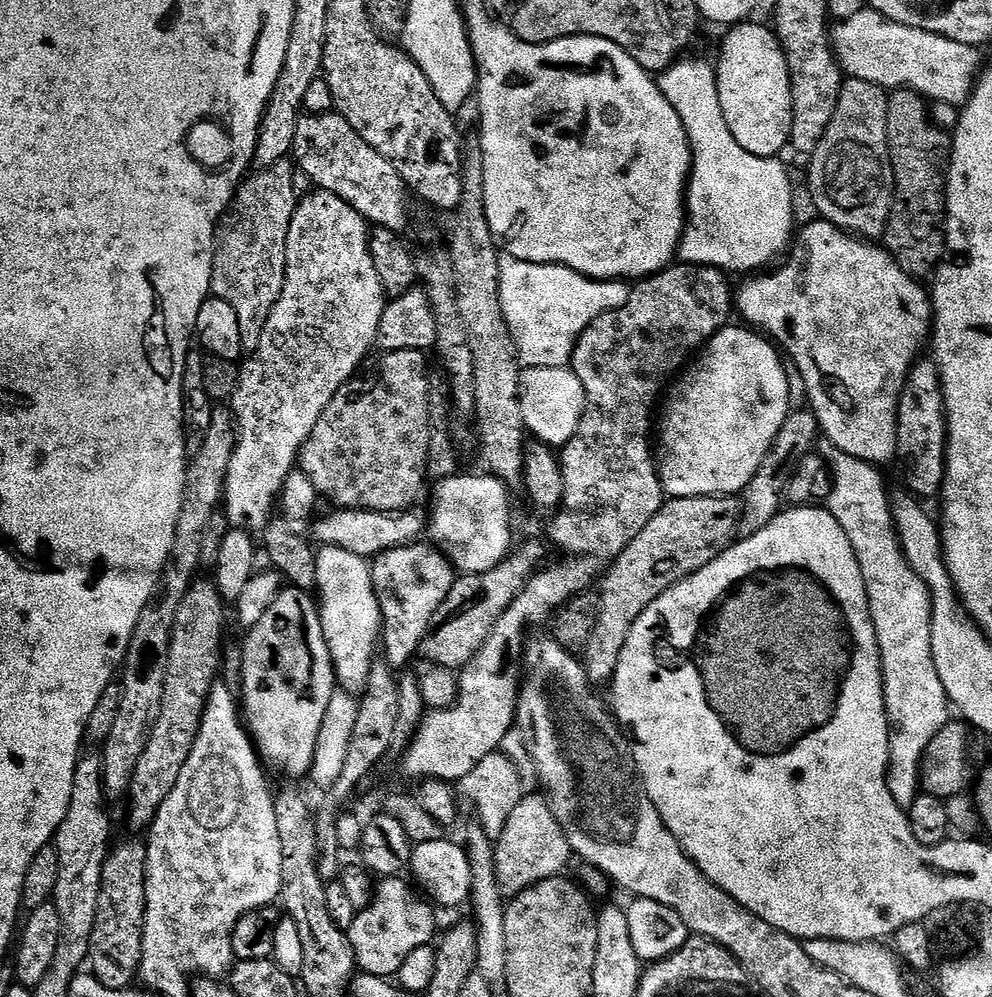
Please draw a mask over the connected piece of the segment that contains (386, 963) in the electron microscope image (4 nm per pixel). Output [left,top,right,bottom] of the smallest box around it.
[346,876,437,978]

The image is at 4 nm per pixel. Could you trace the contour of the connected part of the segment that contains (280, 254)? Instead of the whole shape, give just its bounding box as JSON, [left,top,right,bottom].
[211,162,298,354]

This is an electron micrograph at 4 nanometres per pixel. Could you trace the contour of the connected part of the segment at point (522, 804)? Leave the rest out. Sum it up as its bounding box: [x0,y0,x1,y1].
[494,795,573,894]

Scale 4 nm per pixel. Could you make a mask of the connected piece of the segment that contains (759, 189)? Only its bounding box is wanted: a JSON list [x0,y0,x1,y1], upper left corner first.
[678,128,794,274]

